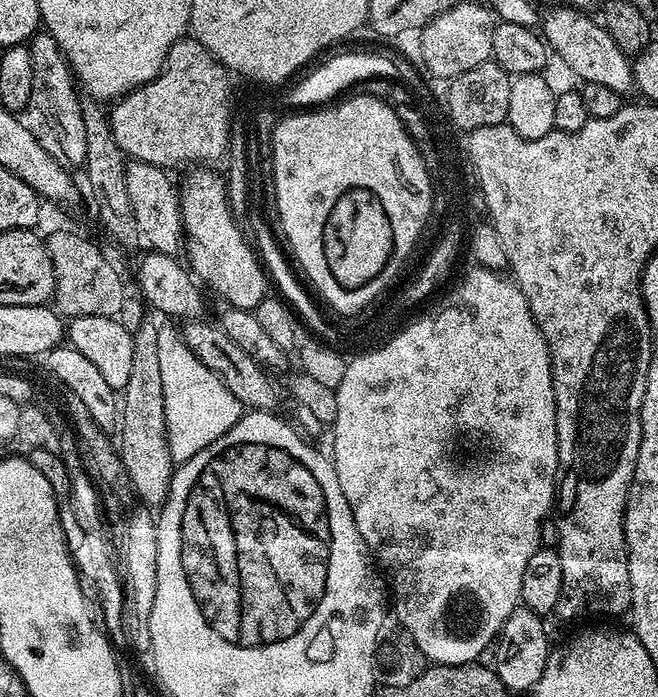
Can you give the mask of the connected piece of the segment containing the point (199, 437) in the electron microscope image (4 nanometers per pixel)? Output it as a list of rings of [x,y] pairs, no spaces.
[[[164,322],[158,330],[158,367],[162,370],[162,394],[164,395],[164,410],[168,445],[173,461],[182,465],[194,454],[206,450],[226,430],[237,424],[242,415],[242,405],[213,372],[186,346],[181,329],[175,323]]]

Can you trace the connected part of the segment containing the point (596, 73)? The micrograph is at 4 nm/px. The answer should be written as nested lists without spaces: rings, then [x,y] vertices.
[[[552,6],[548,13],[542,16],[542,35],[551,51],[560,55],[560,60],[580,79],[584,84],[597,84],[598,86],[610,86],[610,90],[627,94],[633,91],[632,78],[633,61],[629,53],[621,50],[610,38],[610,34],[604,29],[603,23],[596,24],[590,18],[591,15],[583,11],[577,11],[570,7]]]

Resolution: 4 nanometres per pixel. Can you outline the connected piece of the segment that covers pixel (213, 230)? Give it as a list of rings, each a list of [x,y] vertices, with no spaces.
[[[208,166],[191,169],[188,181],[179,185],[180,217],[184,223],[183,251],[188,251],[187,267],[205,289],[213,288],[224,296],[223,303],[234,308],[255,310],[266,295],[266,271],[253,245],[244,241],[238,225],[232,221],[224,180]]]

